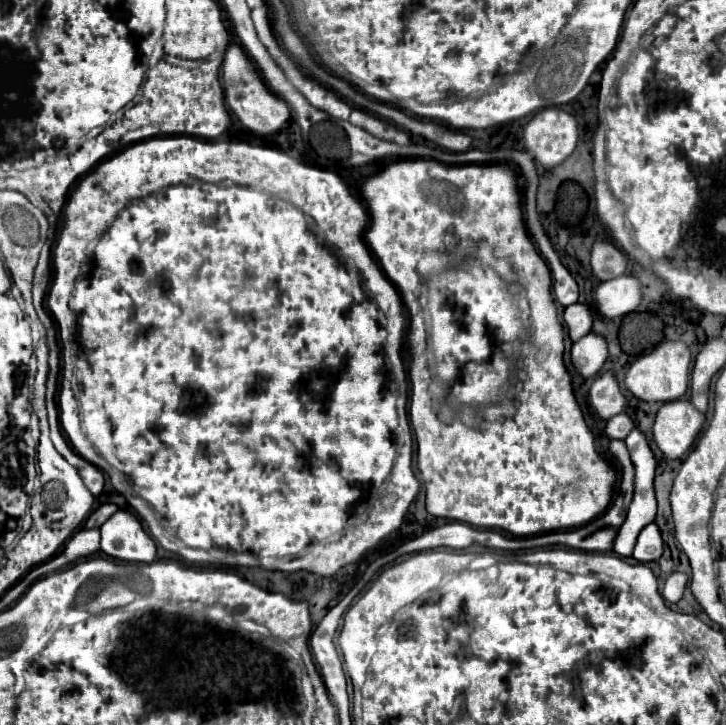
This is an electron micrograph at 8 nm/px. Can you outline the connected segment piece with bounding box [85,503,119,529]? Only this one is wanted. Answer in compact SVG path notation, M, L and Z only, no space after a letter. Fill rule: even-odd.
M105 503L105 505L101 505L99 509L95 509L91 515L89 515L89 519L85 521L85 527L87 529L93 529L93 527L101 527L115 511L117 511L119 507L117 505L113 505L113 503Z

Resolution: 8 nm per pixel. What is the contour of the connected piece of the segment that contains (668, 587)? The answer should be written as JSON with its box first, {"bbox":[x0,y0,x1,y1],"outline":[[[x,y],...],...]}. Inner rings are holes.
{"bbox":[663,573,687,603],"outline":[[[673,573],[667,577],[665,587],[663,587],[663,599],[667,599],[669,603],[677,603],[687,587],[687,575],[685,573]]]}

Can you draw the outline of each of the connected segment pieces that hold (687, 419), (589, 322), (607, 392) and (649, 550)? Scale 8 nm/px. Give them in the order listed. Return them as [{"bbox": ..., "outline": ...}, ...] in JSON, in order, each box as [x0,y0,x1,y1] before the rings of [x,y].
[{"bbox":[653,399,705,459],"outline":[[[691,399],[669,401],[657,413],[653,439],[667,459],[679,459],[689,451],[703,425],[705,415],[693,407]]]},{"bbox":[565,303,593,341],"outline":[[[575,303],[571,307],[565,309],[565,323],[569,327],[569,337],[573,341],[581,339],[583,335],[587,335],[593,327],[593,315],[591,315],[591,309],[589,305],[585,303]]]},{"bbox":[589,371,627,419],"outline":[[[605,371],[593,381],[589,389],[589,405],[601,419],[611,419],[627,407],[627,399],[621,393],[615,371]]]},{"bbox":[633,523,663,563],"outline":[[[651,523],[641,531],[635,551],[633,551],[633,557],[639,563],[653,563],[661,555],[663,555],[663,537],[661,537],[659,527],[655,523]]]}]

